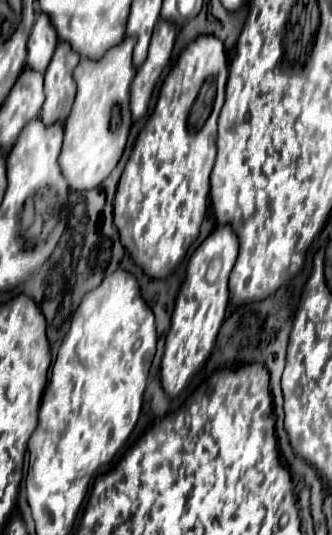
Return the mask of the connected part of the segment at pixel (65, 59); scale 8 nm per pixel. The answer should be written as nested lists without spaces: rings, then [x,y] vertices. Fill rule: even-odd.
[[[59,42],[57,54],[45,72],[45,106],[41,110],[41,120],[45,126],[63,122],[65,114],[73,106],[77,84],[73,80],[73,70],[77,68],[81,56],[71,50],[67,42]]]

